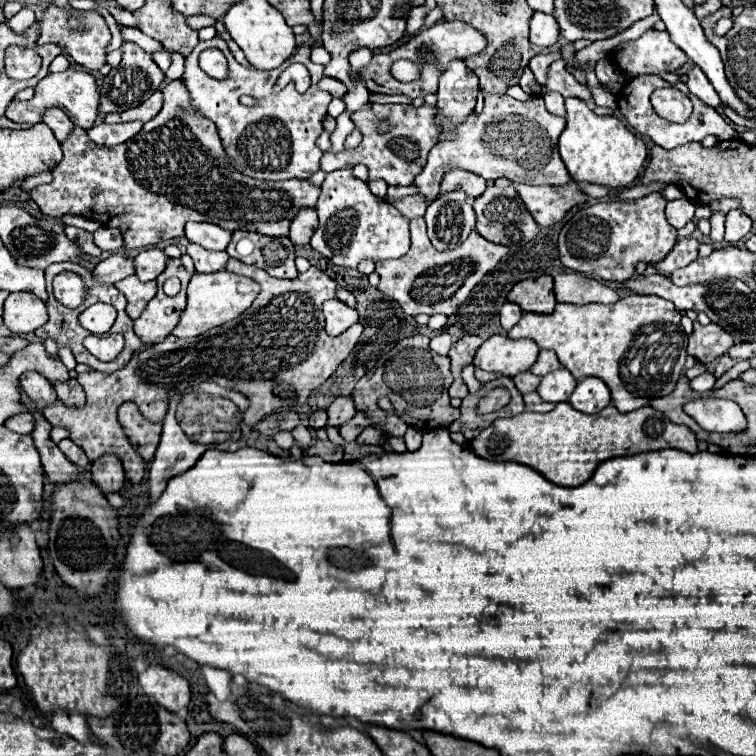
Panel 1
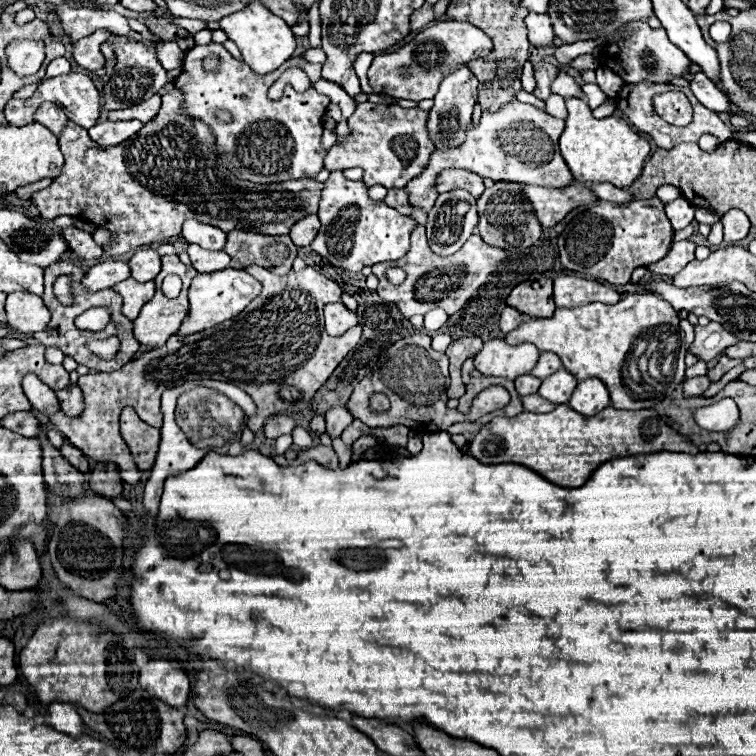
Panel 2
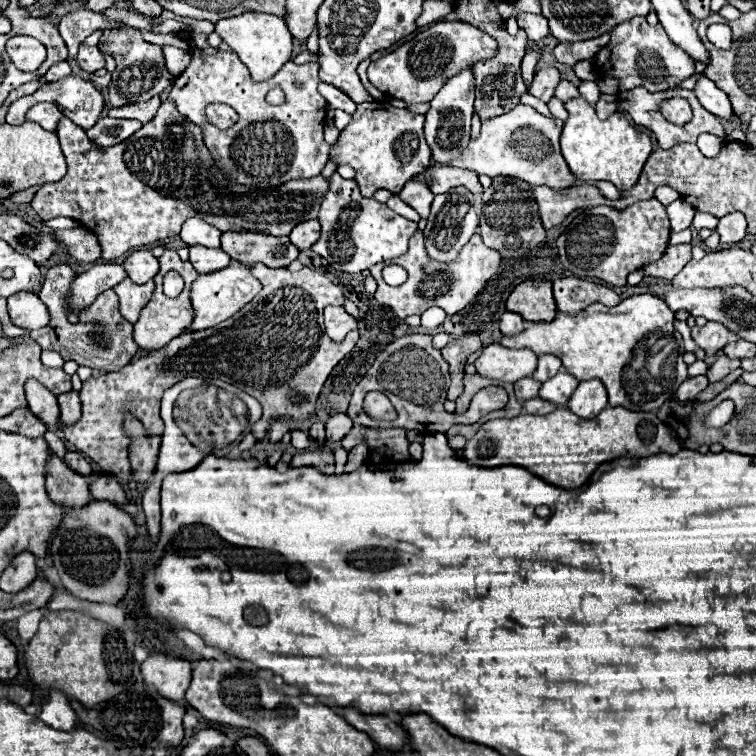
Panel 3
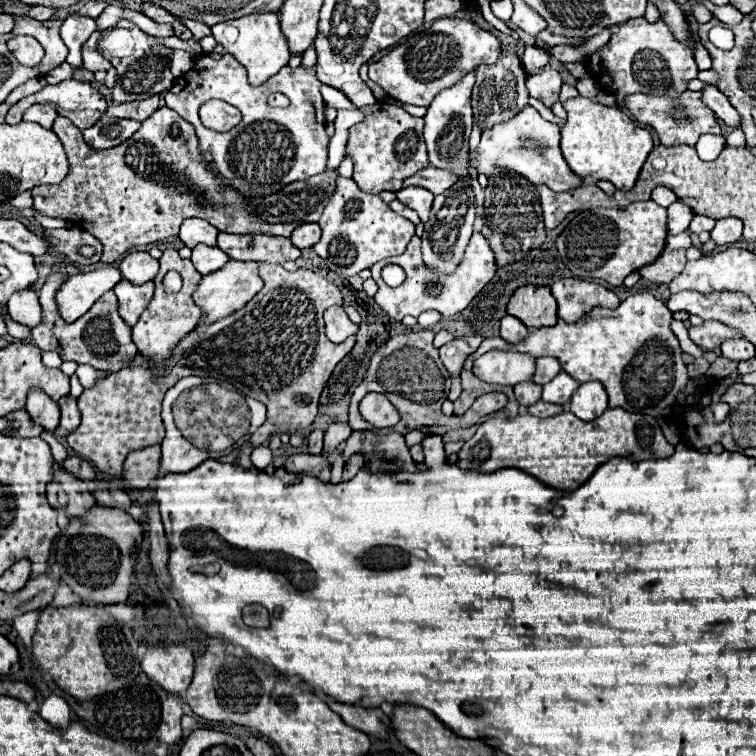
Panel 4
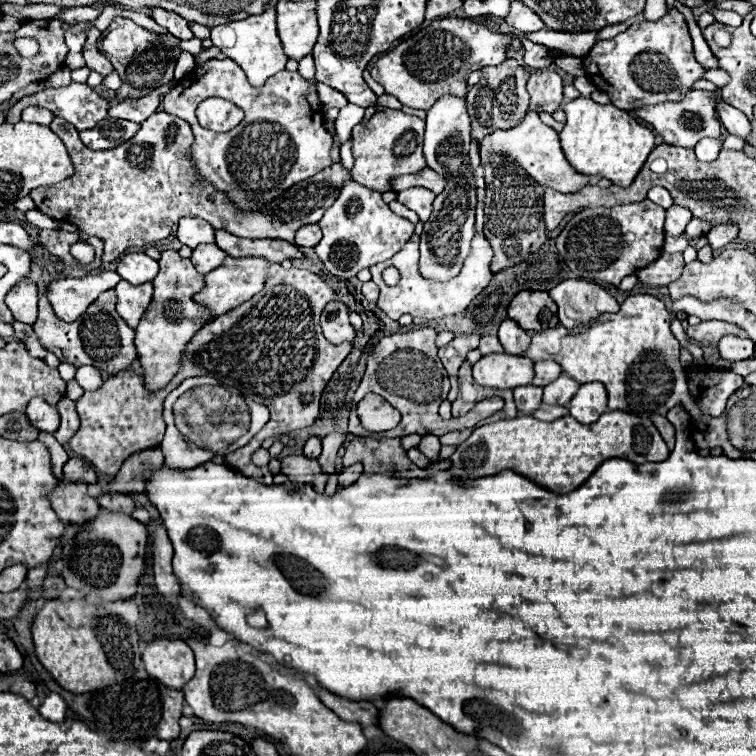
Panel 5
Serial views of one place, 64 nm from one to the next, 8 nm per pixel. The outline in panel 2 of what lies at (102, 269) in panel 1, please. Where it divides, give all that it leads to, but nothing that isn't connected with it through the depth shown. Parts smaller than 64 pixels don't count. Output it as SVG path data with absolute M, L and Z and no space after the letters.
M108 260L108 262L92 266L80 284L88 292L98 292L100 288L112 288L116 282L122 282L124 278L130 278L128 264L118 260Z

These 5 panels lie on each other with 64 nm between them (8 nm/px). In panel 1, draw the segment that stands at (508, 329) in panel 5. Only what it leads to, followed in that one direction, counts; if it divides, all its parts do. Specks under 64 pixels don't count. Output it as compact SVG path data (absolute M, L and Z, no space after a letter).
M506 302L506 304L500 308L500 322L502 322L502 328L508 330L508 328L516 326L516 324L520 322L520 316L522 316L522 310L520 310L516 304Z

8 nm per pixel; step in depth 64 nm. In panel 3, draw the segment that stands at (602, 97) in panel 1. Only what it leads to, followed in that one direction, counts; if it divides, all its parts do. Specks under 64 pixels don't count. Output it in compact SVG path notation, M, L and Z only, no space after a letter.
M582 82L580 86L578 86L578 90L580 90L580 94L590 102L590 104L596 104L598 102L598 96L600 96L600 88L598 88L598 84L596 82Z

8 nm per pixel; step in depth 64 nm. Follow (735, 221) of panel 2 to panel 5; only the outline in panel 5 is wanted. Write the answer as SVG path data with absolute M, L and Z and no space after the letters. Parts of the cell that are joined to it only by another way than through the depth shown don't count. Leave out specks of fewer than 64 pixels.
M720 224L720 226L712 228L712 230L706 234L708 244L712 246L712 250L718 250L718 248L726 246L726 244L732 242L736 236L738 236L738 228L736 228L736 226L728 226L728 224Z

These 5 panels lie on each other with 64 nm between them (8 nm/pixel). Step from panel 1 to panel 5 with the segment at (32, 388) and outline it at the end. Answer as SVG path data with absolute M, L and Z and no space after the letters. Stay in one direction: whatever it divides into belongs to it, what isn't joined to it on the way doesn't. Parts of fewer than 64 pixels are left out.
M40 398L30 400L30 404L26 408L26 416L28 416L28 420L32 420L34 428L38 428L40 432L48 432L48 434L54 434L60 424L60 416L58 416L56 408L48 406Z

